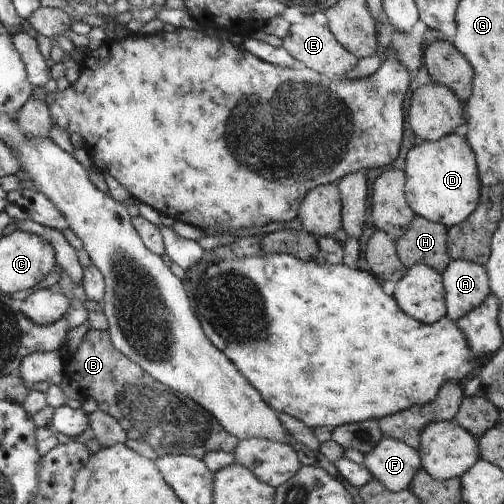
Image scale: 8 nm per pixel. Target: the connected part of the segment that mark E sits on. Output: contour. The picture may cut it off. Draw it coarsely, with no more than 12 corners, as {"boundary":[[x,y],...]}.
{"boundary":[[312,15],[282,44],[299,66],[343,77],[358,59]]}

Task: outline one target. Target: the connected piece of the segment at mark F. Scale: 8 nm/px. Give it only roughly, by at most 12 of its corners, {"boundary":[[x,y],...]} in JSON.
{"boundary":[[386,438],[363,465],[392,492],[421,469],[419,452]]}

